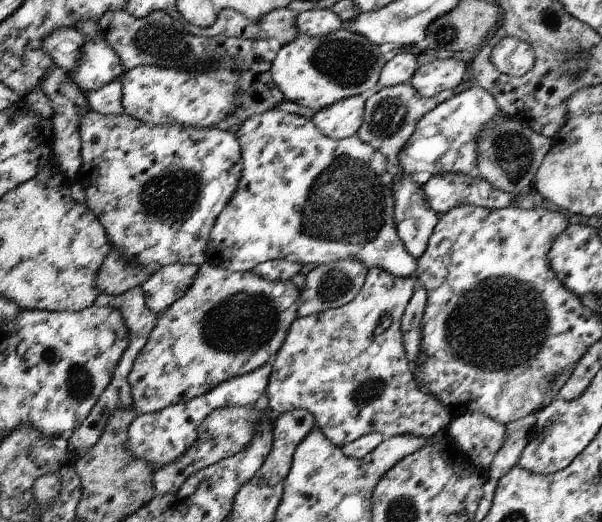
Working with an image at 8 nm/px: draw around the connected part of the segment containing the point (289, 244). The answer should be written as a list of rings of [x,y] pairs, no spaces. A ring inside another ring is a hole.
[[[278,108],[248,118],[234,135],[241,145],[244,179],[239,181],[240,191],[236,191],[236,199],[232,199],[232,203],[227,203],[228,211],[224,211],[224,215],[220,215],[220,223],[216,223],[216,231],[211,231],[206,263],[229,272],[248,272],[268,260],[288,260],[303,266],[310,265],[310,263],[320,265],[346,258],[356,258],[367,264],[368,268],[381,267],[396,278],[417,277],[418,260],[407,251],[403,240],[399,238],[398,227],[395,225],[394,177],[387,170],[387,156],[383,152],[361,140],[358,135],[339,140],[325,136],[312,120],[298,114],[286,113]]]

